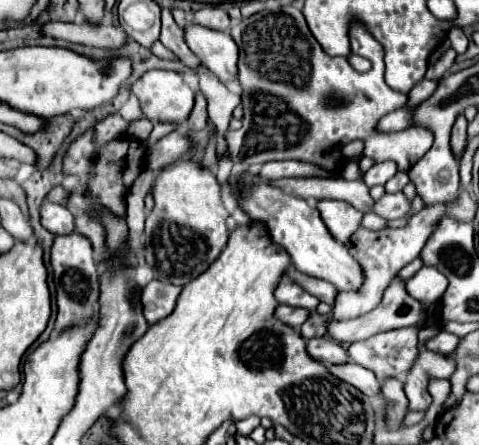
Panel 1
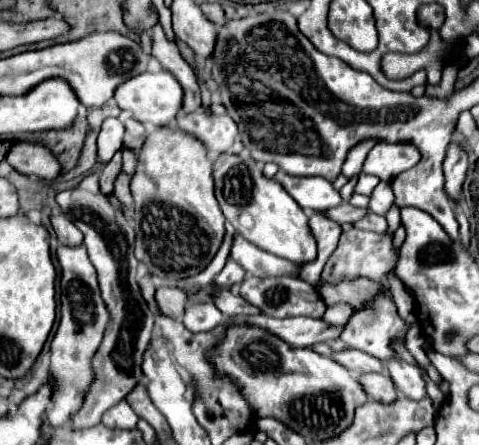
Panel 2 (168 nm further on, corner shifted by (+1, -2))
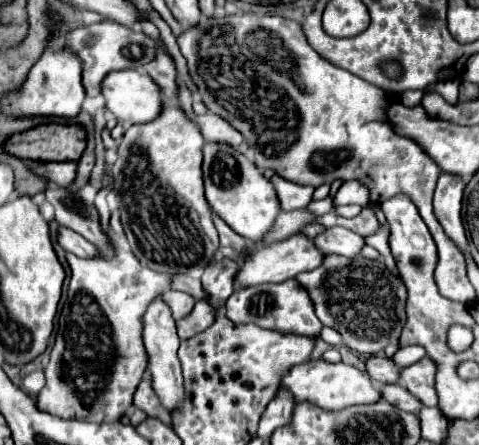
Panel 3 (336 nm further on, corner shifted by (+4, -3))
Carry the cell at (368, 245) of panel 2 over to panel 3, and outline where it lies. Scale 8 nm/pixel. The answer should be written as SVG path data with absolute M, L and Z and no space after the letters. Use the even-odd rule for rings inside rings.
M327 228L325 234L315 238L315 244L319 244L319 250L325 256L339 254L339 256L353 260L361 254L365 246L365 238L347 228Z

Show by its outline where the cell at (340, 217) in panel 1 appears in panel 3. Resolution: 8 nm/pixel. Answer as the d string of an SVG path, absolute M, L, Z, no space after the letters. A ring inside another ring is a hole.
M297 232L297 234L289 236L287 240L281 240L271 246L263 246L263 248L255 250L255 256L251 256L251 260L247 260L247 264L241 264L237 282L239 282L239 286L263 284L263 282L283 282L287 278L295 278L299 272L315 270L315 268L319 268L319 264L323 264L323 254L315 246L315 242L309 240L305 234Z

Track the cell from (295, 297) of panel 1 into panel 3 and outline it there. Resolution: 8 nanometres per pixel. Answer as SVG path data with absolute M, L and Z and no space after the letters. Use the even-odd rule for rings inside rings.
M293 278L279 284L257 284L235 290L227 300L227 318L235 320L237 324L259 324L261 328L275 328L305 336L317 336L323 328L321 320L315 316L307 290Z

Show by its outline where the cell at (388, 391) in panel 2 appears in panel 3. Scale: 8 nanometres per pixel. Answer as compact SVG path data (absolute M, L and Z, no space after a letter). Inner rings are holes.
M385 384L381 386L381 396L389 402L389 404L395 404L399 410L403 412L419 412L421 408L421 402L411 396L403 386L399 384Z

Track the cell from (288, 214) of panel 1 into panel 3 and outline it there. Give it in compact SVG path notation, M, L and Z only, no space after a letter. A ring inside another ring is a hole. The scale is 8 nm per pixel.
M205 144L203 148L203 180L205 198L213 212L227 220L235 232L249 242L263 242L279 216L279 198L273 184L257 170L257 166L227 144Z

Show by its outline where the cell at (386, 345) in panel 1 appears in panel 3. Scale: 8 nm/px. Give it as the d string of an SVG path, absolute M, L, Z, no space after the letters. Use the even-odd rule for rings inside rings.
M325 256L319 268L297 276L299 284L309 292L315 312L325 326L335 328L343 336L343 344L359 354L377 354L387 344L399 340L407 320L407 292L399 278L391 276L383 262L371 262L363 256L347 260L343 256Z

